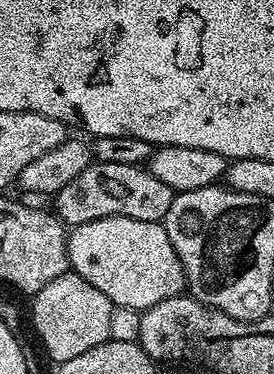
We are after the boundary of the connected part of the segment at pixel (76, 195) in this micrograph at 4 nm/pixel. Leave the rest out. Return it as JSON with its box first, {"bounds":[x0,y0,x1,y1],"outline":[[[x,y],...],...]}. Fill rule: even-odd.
{"bounds":[52,162,175,226],"outline":[[[92,162],[88,170],[80,174],[80,178],[72,178],[68,186],[56,193],[52,208],[58,219],[67,226],[109,216],[132,218],[140,222],[162,222],[165,221],[168,206],[172,206],[175,195],[171,188],[164,186],[164,182],[152,178],[147,167],[120,162]]]}

